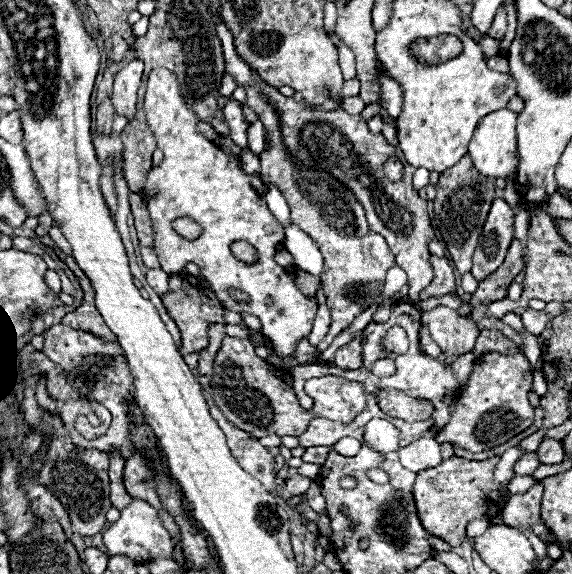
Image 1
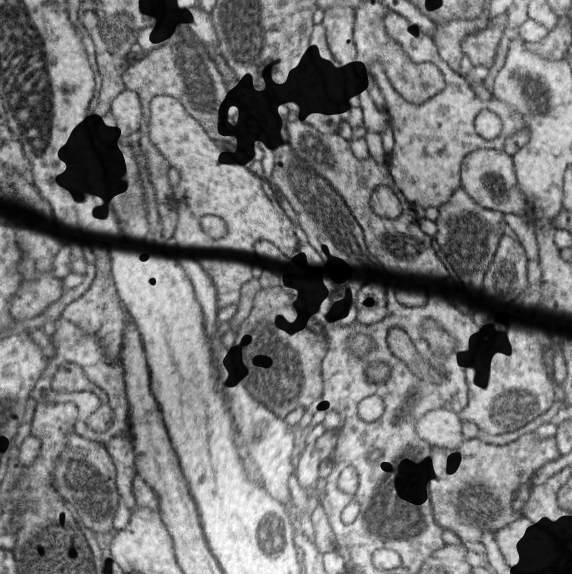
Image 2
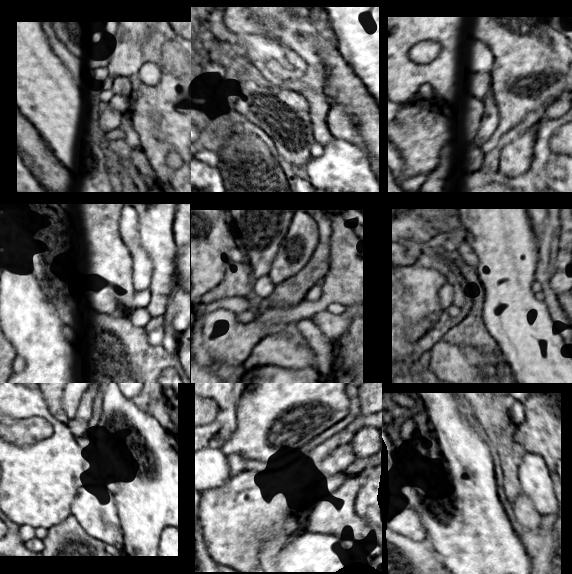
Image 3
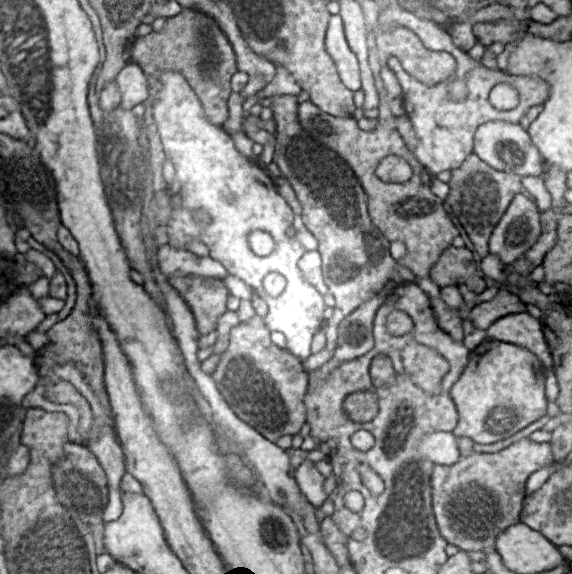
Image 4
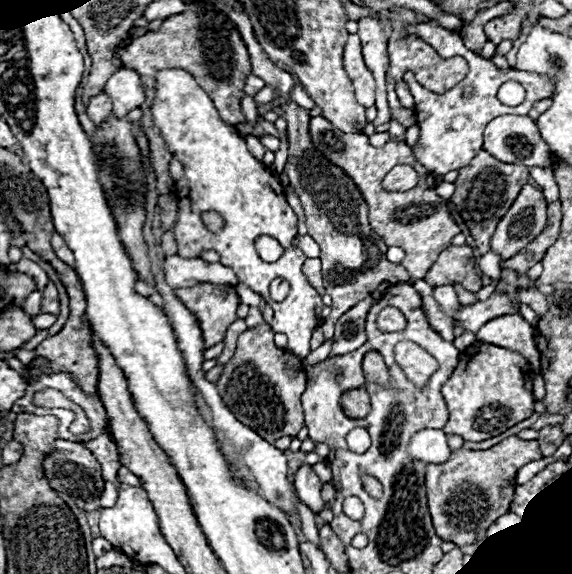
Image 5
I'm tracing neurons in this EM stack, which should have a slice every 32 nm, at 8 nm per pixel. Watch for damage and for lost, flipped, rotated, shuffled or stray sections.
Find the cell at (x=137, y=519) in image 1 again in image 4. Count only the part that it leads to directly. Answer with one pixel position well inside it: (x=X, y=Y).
(x=136, y=540)

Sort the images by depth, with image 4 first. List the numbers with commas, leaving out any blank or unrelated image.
4, 5, 2, 3, 1

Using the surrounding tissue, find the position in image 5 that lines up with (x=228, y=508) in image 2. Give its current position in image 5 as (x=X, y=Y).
(x=218, y=494)

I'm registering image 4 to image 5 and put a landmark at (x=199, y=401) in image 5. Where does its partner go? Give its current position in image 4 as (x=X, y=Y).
(x=197, y=394)

